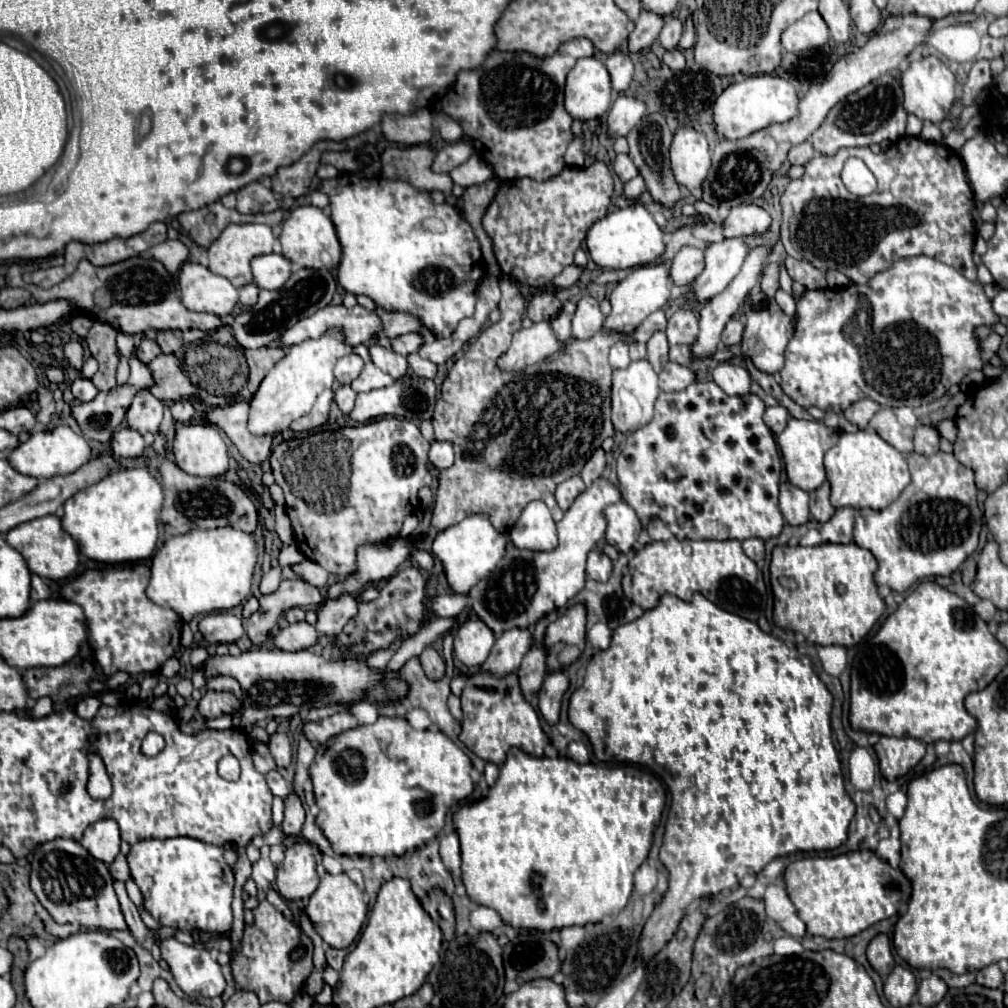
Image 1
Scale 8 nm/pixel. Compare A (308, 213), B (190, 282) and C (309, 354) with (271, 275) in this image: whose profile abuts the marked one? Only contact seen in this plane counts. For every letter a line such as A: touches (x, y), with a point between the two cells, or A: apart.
A: touches (287, 257)
B: apart
C: apart

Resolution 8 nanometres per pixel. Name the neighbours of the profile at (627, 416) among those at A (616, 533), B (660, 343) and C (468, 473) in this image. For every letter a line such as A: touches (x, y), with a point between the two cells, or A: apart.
A: apart
B: touches (652, 366)
C: touches (610, 404)

